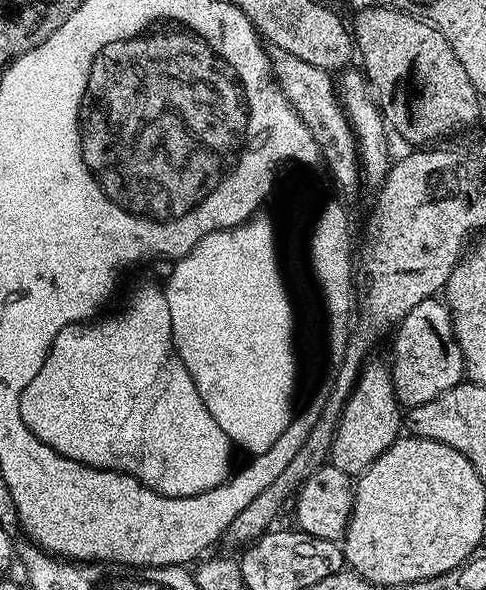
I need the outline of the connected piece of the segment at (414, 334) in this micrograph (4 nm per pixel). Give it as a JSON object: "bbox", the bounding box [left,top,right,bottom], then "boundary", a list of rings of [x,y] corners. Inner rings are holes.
{"bbox":[392,296,465,407],"boundary":[[[434,296],[423,300],[423,304],[415,304],[405,319],[397,323],[392,338],[393,390],[402,407],[427,404],[427,400],[435,400],[435,396],[455,388],[463,380],[465,361],[455,340],[451,312],[440,297]]]}

